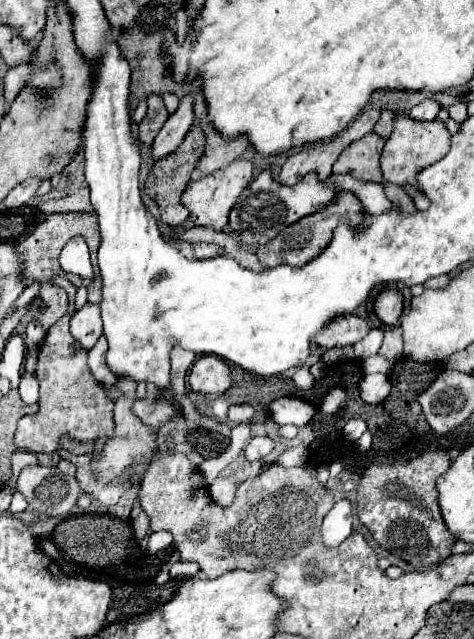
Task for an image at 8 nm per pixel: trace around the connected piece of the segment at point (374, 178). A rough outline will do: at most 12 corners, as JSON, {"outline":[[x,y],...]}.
{"outline":[[371,132],[349,144],[333,166],[363,182],[383,182],[385,140]]}

